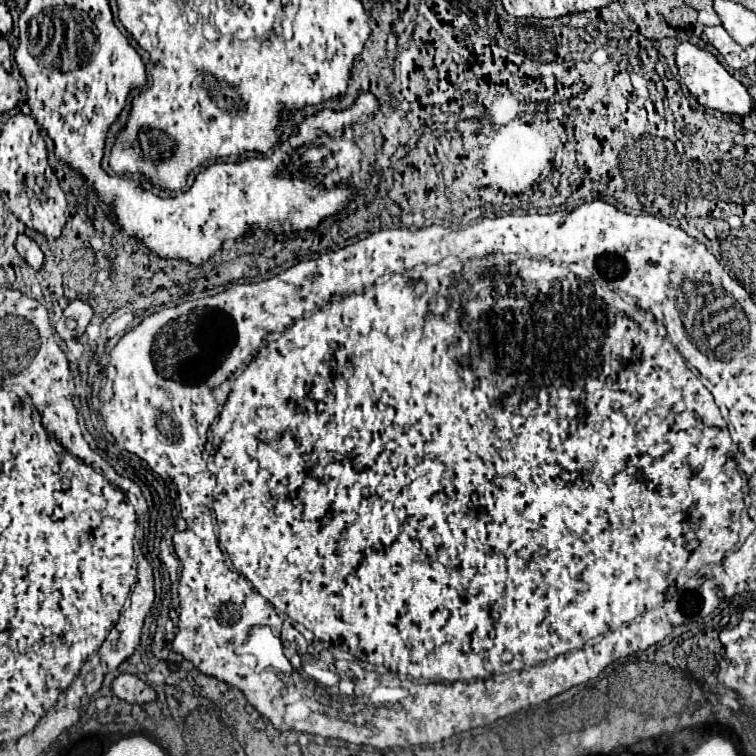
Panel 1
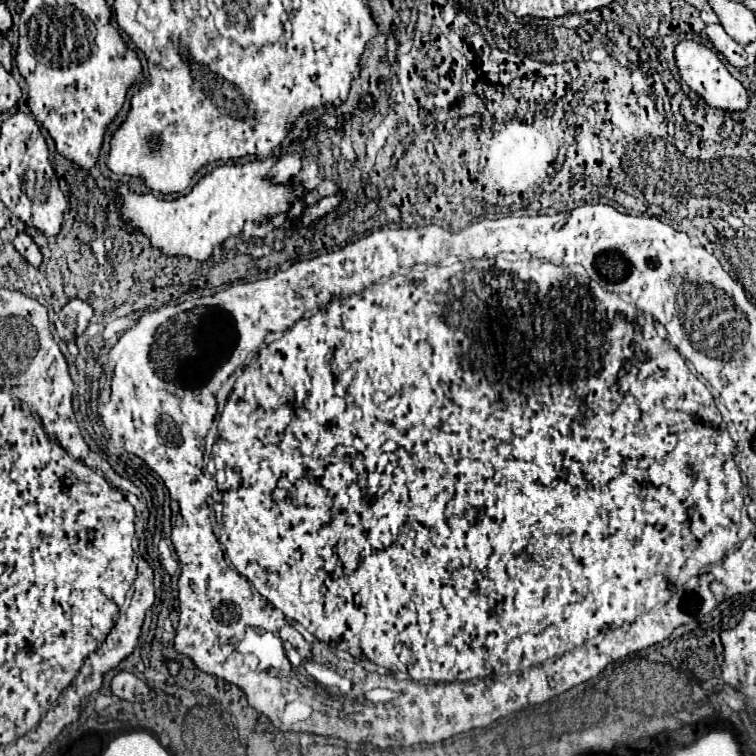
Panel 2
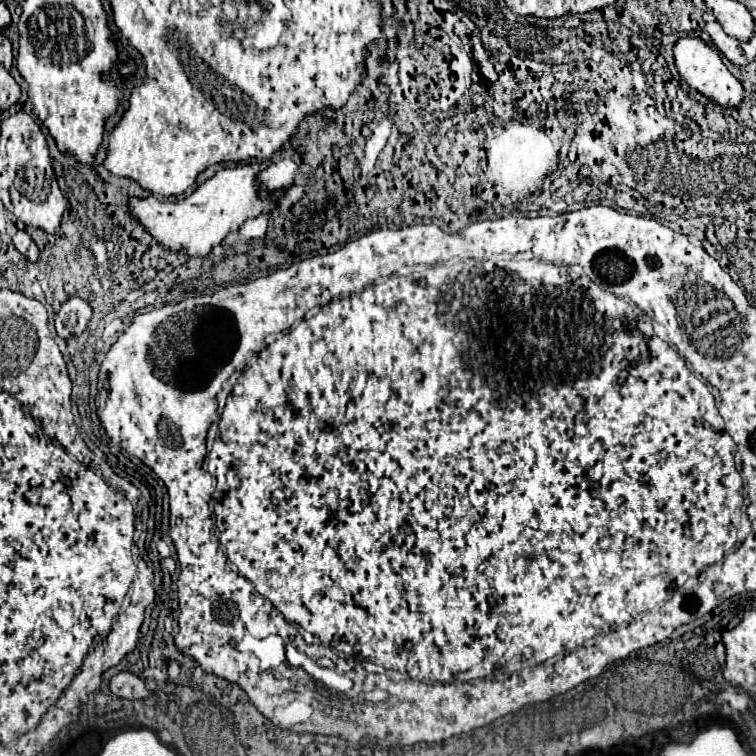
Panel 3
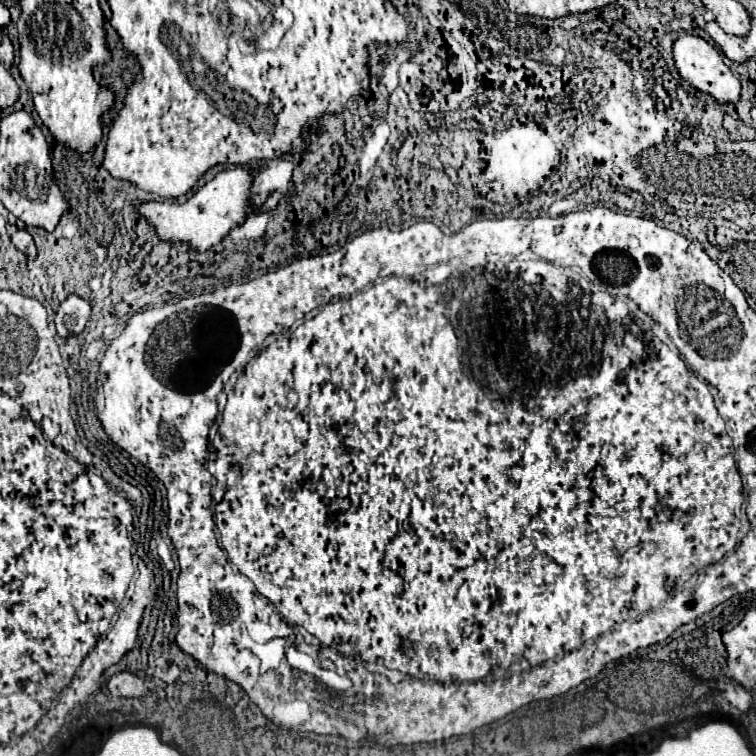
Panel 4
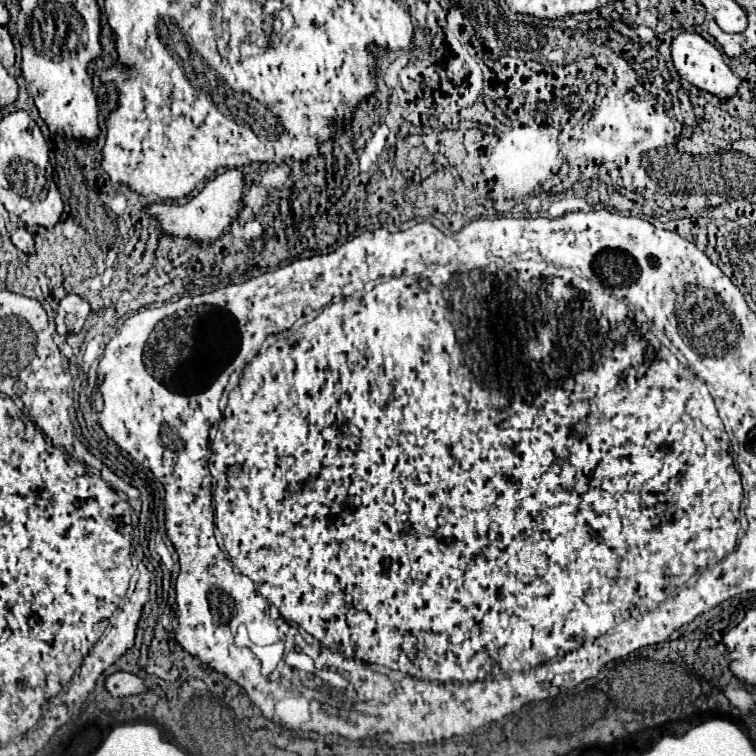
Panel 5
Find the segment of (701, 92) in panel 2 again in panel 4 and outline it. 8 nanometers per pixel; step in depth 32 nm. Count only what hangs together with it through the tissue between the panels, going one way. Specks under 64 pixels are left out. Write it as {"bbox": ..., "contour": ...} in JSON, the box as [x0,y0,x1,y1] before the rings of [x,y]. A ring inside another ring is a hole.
{"bbox":[674,36,740,104],"contour":[[[680,36],[674,42],[674,62],[676,68],[682,76],[682,80],[686,80],[690,86],[694,86],[696,90],[710,94],[716,102],[720,104],[736,104],[740,100],[740,82],[734,78],[734,74],[728,70],[728,66],[722,62],[720,52],[710,46],[706,40],[702,40],[700,36]]]}

